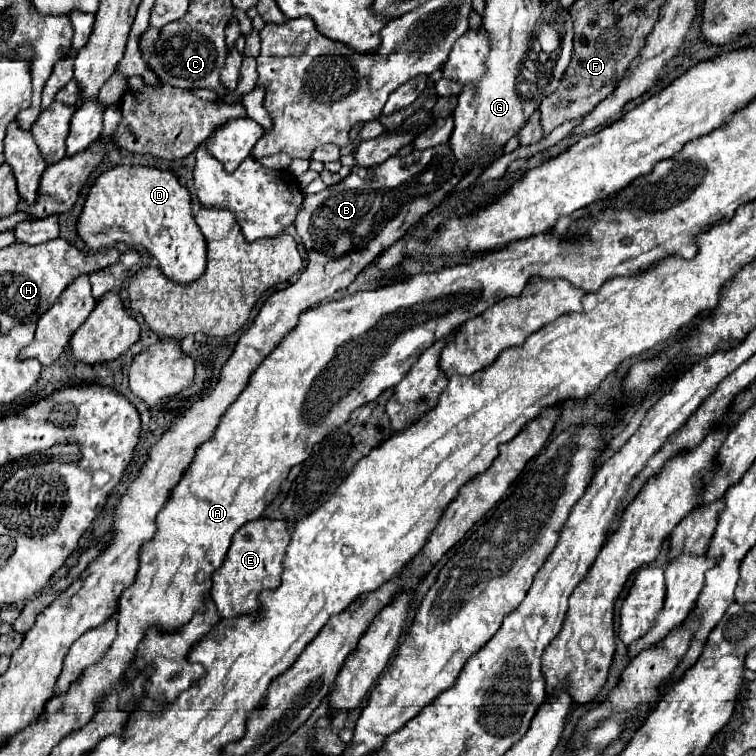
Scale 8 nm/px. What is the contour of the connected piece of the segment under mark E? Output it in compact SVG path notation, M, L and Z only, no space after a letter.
M260 517L260 519L248 521L236 531L222 567L212 575L210 597L216 603L220 617L238 617L238 615L258 613L258 593L280 585L280 575L284 569L282 563L284 563L288 543L290 543L288 523L278 519Z

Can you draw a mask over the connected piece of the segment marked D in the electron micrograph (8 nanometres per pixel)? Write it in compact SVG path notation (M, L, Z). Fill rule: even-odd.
M120 165L106 173L102 173L92 185L84 211L78 219L78 237L92 251L102 251L116 243L126 243L130 247L144 247L160 265L160 271L180 285L188 285L198 281L206 271L206 241L200 227L194 221L190 193L186 187L178 183L178 179L170 171L160 171L154 167L142 165Z

